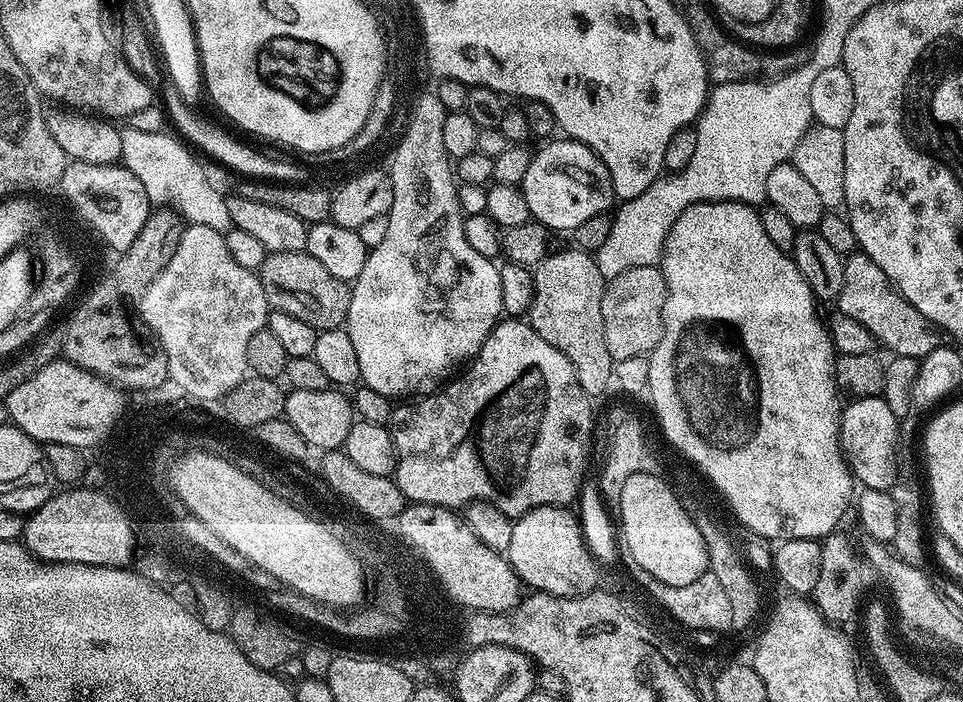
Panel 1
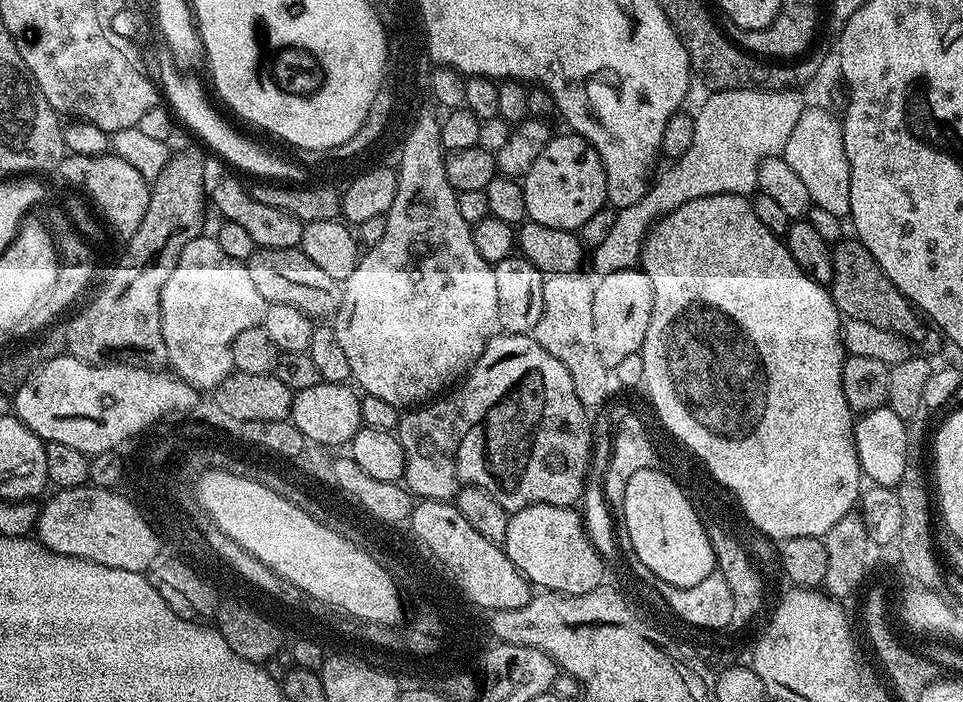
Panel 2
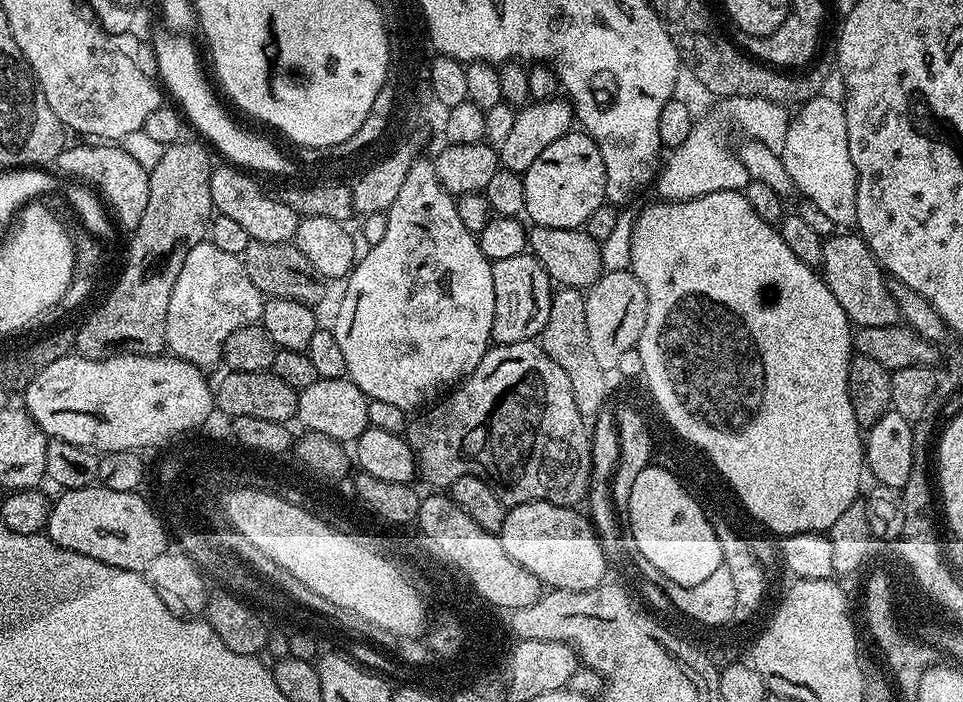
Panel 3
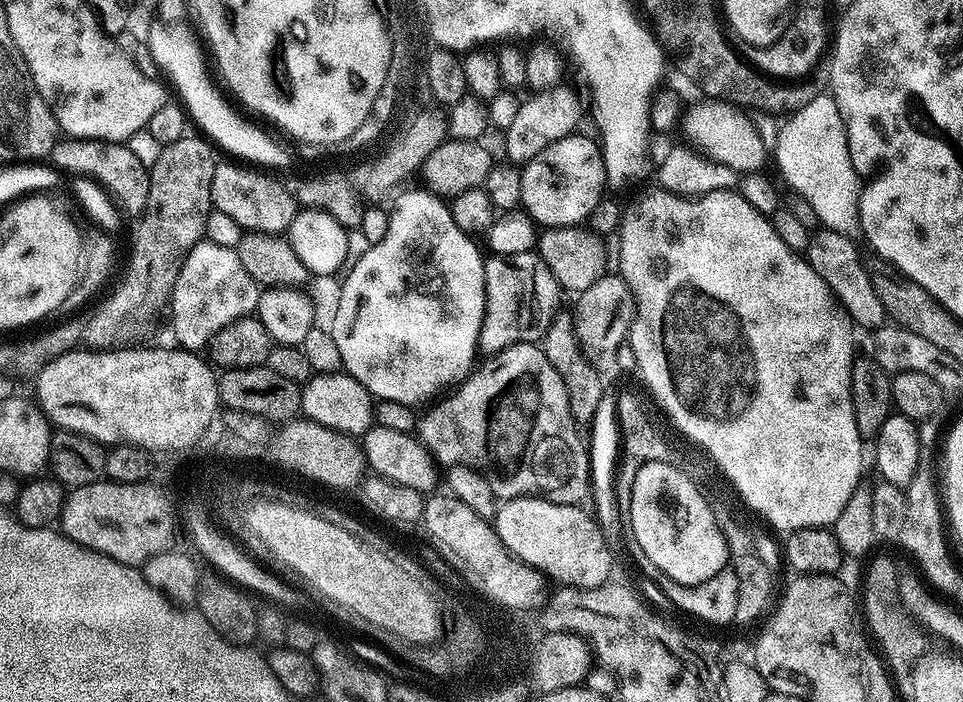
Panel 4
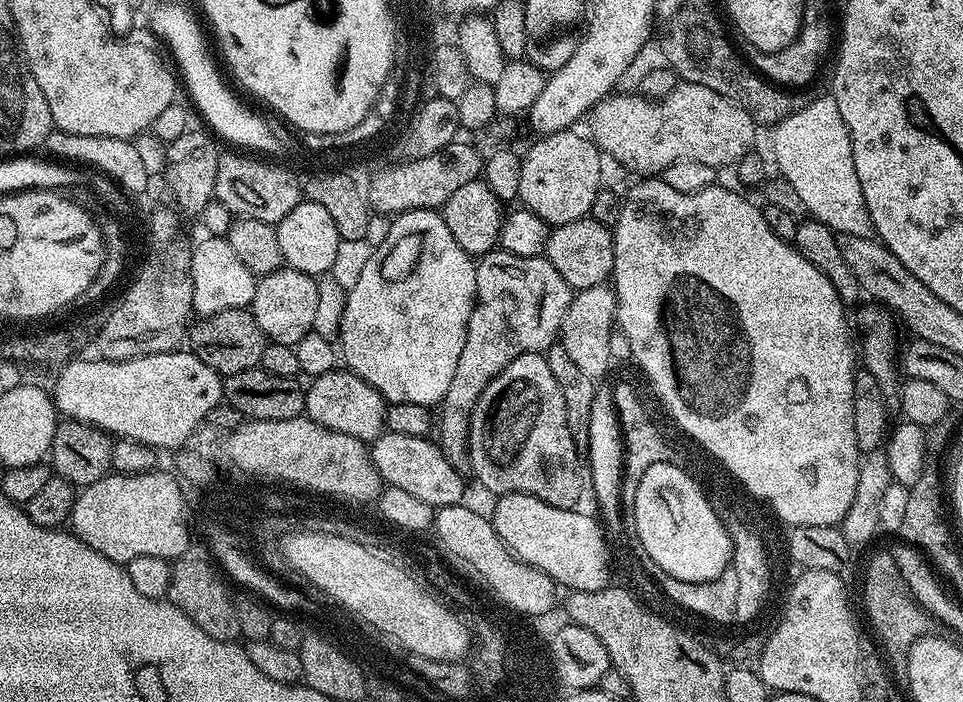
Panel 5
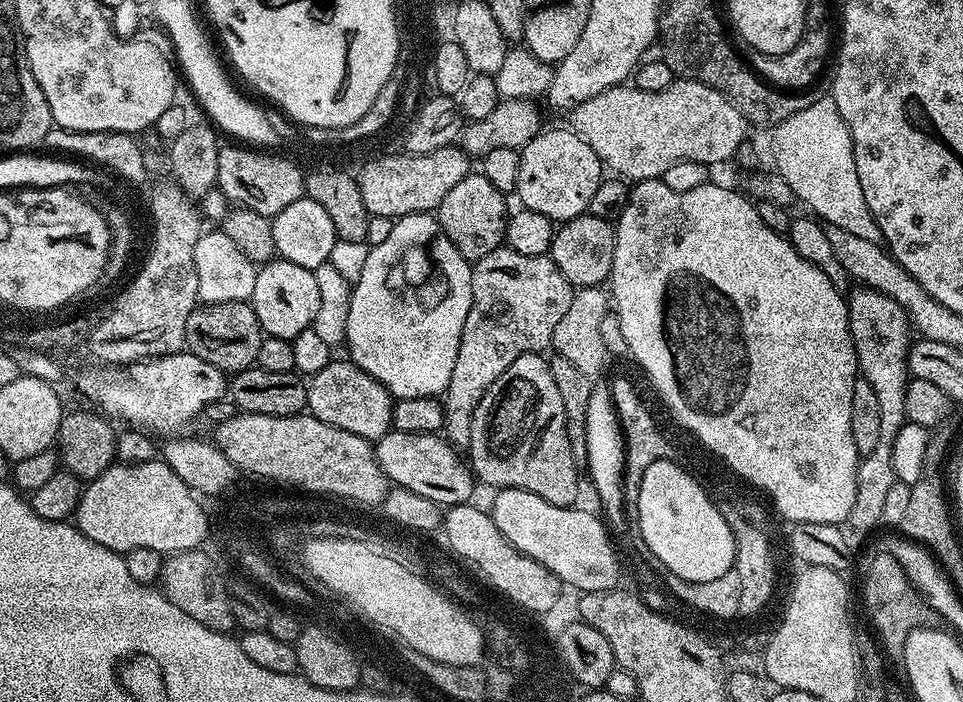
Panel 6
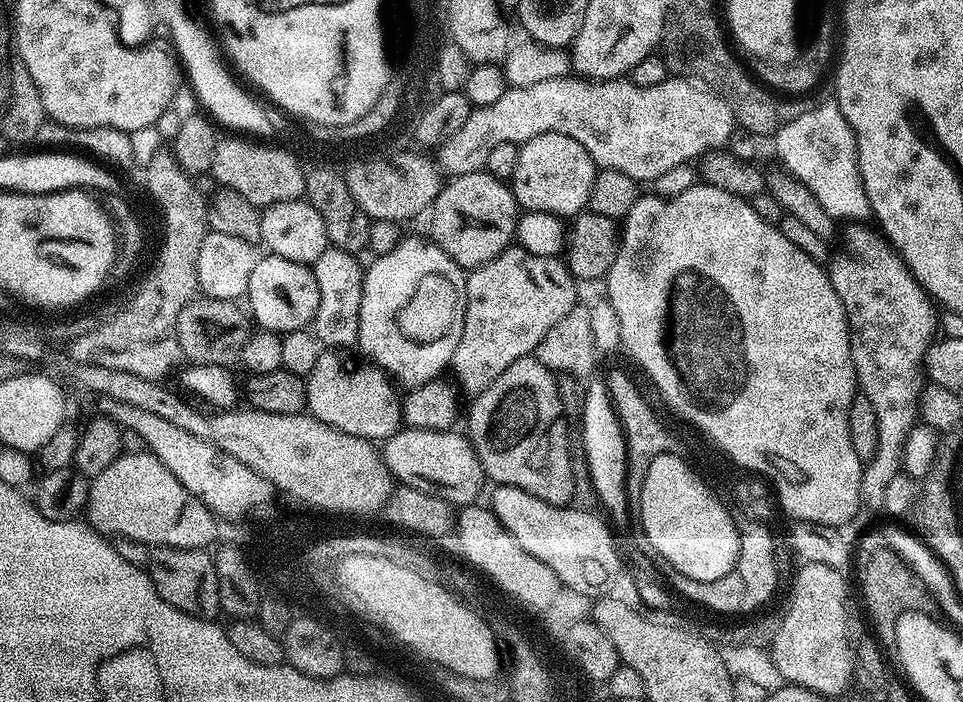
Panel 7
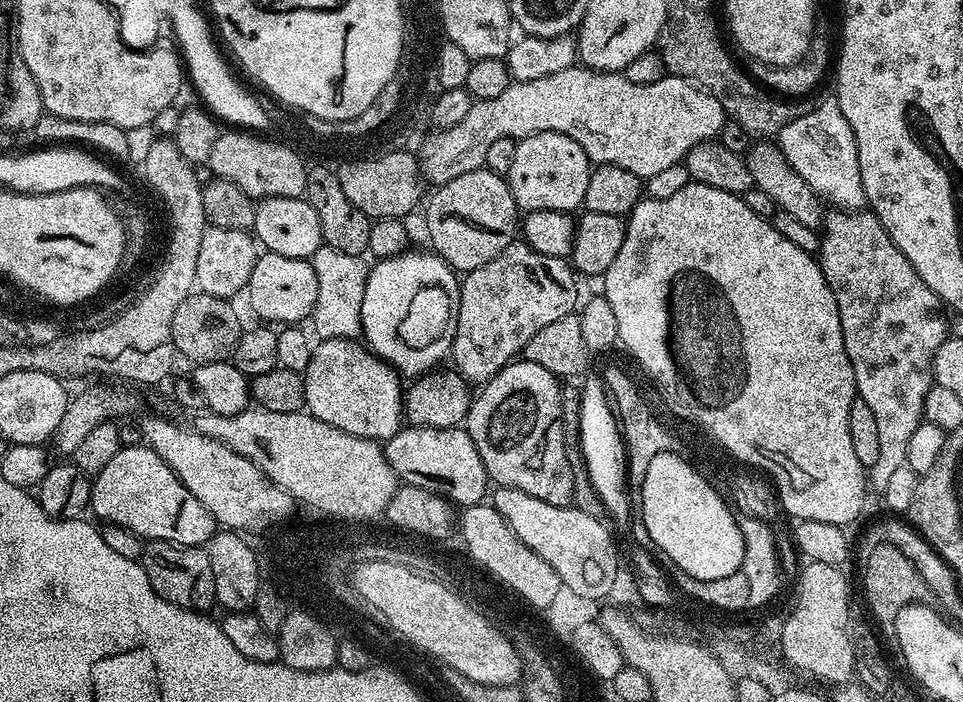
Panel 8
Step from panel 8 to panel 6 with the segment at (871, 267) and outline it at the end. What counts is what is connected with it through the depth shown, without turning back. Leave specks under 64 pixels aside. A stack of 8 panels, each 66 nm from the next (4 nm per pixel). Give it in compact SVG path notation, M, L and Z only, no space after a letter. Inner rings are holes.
M865 286L857 287L856 290L857 292L853 296L849 295L847 297L848 325L850 326L850 334L852 335L854 350L856 351L859 375L866 382L870 382L870 386L874 386L874 395L878 397L878 411L882 413L878 417L882 421L882 438L878 438L878 446L874 446L874 450L870 450L870 454L857 463L854 506L850 506L850 514L846 514L846 518L839 525L842 530L842 539L846 541L846 546L850 546L853 550L859 549L859 544L876 527L881 527L882 509L886 502L888 491L890 491L890 486L894 486L894 482L897 480L894 474L892 447L894 446L894 438L898 434L898 430L906 422L906 390L908 389L908 381L910 379L908 371L908 349L910 347L908 332L910 333L910 321L907 314L902 310L902 306L898 306L898 302L894 302L894 298L886 298L886 294L876 292L874 289Z

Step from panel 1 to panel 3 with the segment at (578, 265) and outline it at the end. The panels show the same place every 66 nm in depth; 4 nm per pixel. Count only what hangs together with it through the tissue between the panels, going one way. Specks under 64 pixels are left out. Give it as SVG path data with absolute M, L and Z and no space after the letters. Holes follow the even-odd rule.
M559 289L552 298L550 317L540 335L540 345L548 357L567 374L574 406L585 427L593 427L605 407L607 373L604 373L586 334L583 295L577 289Z

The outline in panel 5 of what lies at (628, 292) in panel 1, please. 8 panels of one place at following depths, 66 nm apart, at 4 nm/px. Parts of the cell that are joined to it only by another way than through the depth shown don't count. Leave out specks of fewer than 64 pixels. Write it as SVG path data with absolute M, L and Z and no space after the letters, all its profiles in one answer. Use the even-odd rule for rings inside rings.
M599 284L593 288L579 289L573 295L570 306L566 310L566 318L562 318L562 326L558 333L558 343L563 346L570 354L570 358L574 361L575 365L588 374L592 380L599 381L600 376L604 376L608 372L608 367L614 364L612 355L610 354L610 338L618 324L618 305L616 303L616 293L611 287Z

